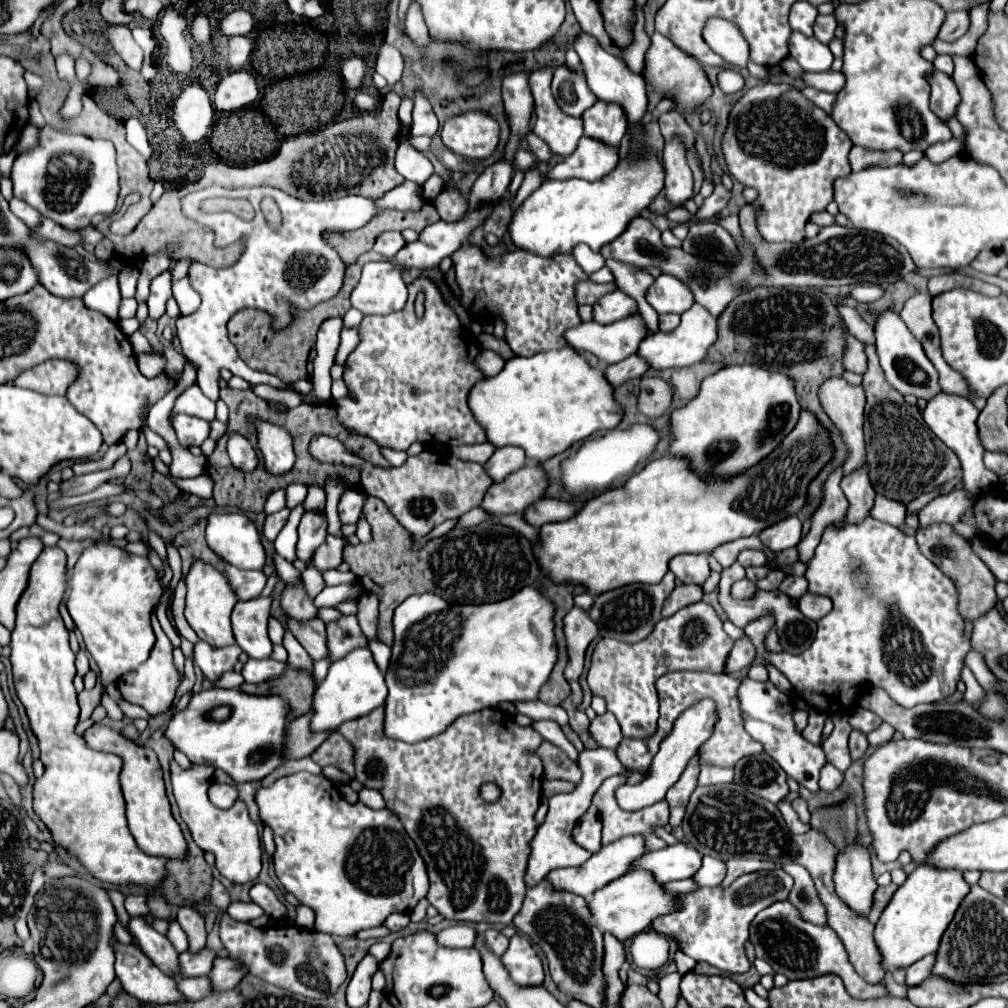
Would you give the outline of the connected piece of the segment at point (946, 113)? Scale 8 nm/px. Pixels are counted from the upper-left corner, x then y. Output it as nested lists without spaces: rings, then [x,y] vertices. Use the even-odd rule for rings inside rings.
[[[936,69],[926,79],[928,79],[930,91],[932,91],[930,107],[940,119],[946,121],[950,115],[954,115],[954,109],[958,105],[958,89],[956,89],[952,77],[948,77],[946,73],[940,73]]]

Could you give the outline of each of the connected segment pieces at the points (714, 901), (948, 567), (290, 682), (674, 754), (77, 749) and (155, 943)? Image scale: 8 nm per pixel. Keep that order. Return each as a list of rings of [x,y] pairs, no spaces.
[[[784,869],[774,871],[754,871],[738,877],[730,887],[700,887],[692,893],[682,893],[682,907],[664,917],[652,921],[654,931],[676,937],[680,951],[696,961],[706,961],[718,969],[744,973],[750,967],[750,961],[744,953],[744,941],[748,939],[748,929],[754,917],[768,905],[788,897],[794,879],[788,877]]]
[[[934,523],[930,527],[922,527],[916,533],[916,541],[920,545],[920,551],[946,575],[954,581],[958,589],[958,611],[964,621],[976,621],[982,615],[986,615],[990,609],[994,609],[998,597],[994,593],[996,577],[990,573],[986,565],[982,565],[982,559],[974,553],[972,543],[968,537],[954,531],[948,523]]]
[[[288,669],[282,677],[276,677],[274,681],[266,681],[262,685],[250,685],[250,683],[240,685],[240,691],[248,695],[282,697],[290,707],[286,721],[298,719],[300,715],[306,715],[310,711],[314,689],[316,689],[316,683],[314,683],[312,673],[298,673],[296,669]]]
[[[700,701],[698,705],[694,705],[692,709],[684,711],[678,721],[674,723],[670,735],[662,741],[660,751],[656,753],[650,771],[646,773],[646,777],[640,783],[624,783],[616,789],[616,801],[624,811],[638,811],[644,809],[648,805],[654,805],[654,801],[662,801],[666,791],[680,779],[682,771],[686,769],[688,761],[696,755],[698,745],[702,745],[702,741],[706,741],[706,737],[710,737],[712,729],[714,729],[714,721],[716,721],[716,709],[712,701]]]
[[[54,545],[44,547],[40,557],[30,567],[28,587],[22,593],[18,607],[16,607],[16,627],[12,631],[12,673],[14,673],[14,687],[16,693],[26,707],[30,727],[40,741],[40,759],[46,765],[44,777],[40,777],[34,785],[34,811],[52,831],[52,837],[58,845],[70,849],[80,863],[100,881],[114,883],[114,885],[146,885],[154,887],[160,879],[164,879],[164,863],[162,857],[146,855],[134,841],[126,815],[124,815],[124,797],[120,787],[120,771],[122,771],[122,757],[108,755],[100,751],[92,751],[86,747],[82,737],[74,733],[78,723],[78,703],[76,703],[76,689],[74,689],[74,653],[68,645],[68,630],[64,627],[62,615],[58,611],[66,593],[66,553]]]
[[[130,917],[128,921],[128,931],[130,935],[138,941],[140,949],[148,953],[148,957],[162,969],[164,973],[174,975],[174,965],[178,963],[178,953],[170,945],[170,941],[154,931],[150,923],[146,923],[146,917]]]

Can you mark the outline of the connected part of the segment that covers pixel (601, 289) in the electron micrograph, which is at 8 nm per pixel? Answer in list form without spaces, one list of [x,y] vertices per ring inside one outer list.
[[[582,281],[576,285],[576,299],[580,305],[594,305],[604,293],[616,291],[616,283],[594,283],[594,281]]]

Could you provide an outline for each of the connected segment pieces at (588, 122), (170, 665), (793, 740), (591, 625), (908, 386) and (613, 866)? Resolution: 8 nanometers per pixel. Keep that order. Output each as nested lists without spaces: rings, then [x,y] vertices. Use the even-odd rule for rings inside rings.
[[[596,101],[590,109],[586,109],[582,119],[586,137],[620,147],[620,141],[626,133],[626,115],[622,109],[618,109],[618,105],[602,105],[602,101]]]
[[[152,617],[152,625],[154,625],[154,633],[156,633],[156,645],[154,645],[148,661],[144,665],[140,665],[134,673],[126,673],[126,677],[118,679],[116,685],[118,685],[118,689],[126,701],[144,707],[150,715],[158,715],[158,713],[164,713],[170,709],[174,695],[176,695],[176,689],[182,683],[182,675],[174,665],[174,657],[172,657],[174,647],[172,647],[170,639],[166,637],[166,633],[160,627],[156,617]]]
[[[746,675],[740,679],[738,701],[740,701],[744,729],[764,745],[764,751],[786,771],[788,777],[796,779],[800,785],[804,785],[810,791],[818,791],[818,777],[822,765],[826,763],[826,757],[820,745],[812,745],[800,733],[796,733],[792,719],[794,713],[792,699],[786,693],[782,693],[774,683],[754,681]]]
[[[572,607],[564,615],[564,637],[568,647],[568,665],[564,669],[566,679],[578,679],[584,667],[584,653],[588,645],[599,635],[596,623],[590,615],[578,607]]]
[[[892,309],[878,311],[876,323],[874,323],[874,333],[876,333],[876,351],[880,357],[880,365],[886,373],[886,381],[896,391],[900,391],[902,395],[914,395],[914,397],[922,397],[922,399],[930,399],[930,397],[934,397],[934,393],[940,393],[936,369],[930,365],[928,357],[924,355],[920,341],[910,333],[910,329],[906,327],[906,323],[902,321],[902,317],[896,311],[892,311]],[[916,369],[922,369],[926,373],[926,381],[920,385],[908,381]]]
[[[626,837],[622,841],[614,841],[606,847],[602,847],[598,853],[594,853],[584,865],[580,867],[570,867],[570,869],[554,869],[546,875],[546,881],[552,885],[554,891],[564,891],[564,893],[574,893],[578,897],[588,897],[590,893],[602,889],[610,881],[618,879],[622,873],[630,871],[630,861],[638,857],[638,853],[646,853],[642,837]]]

